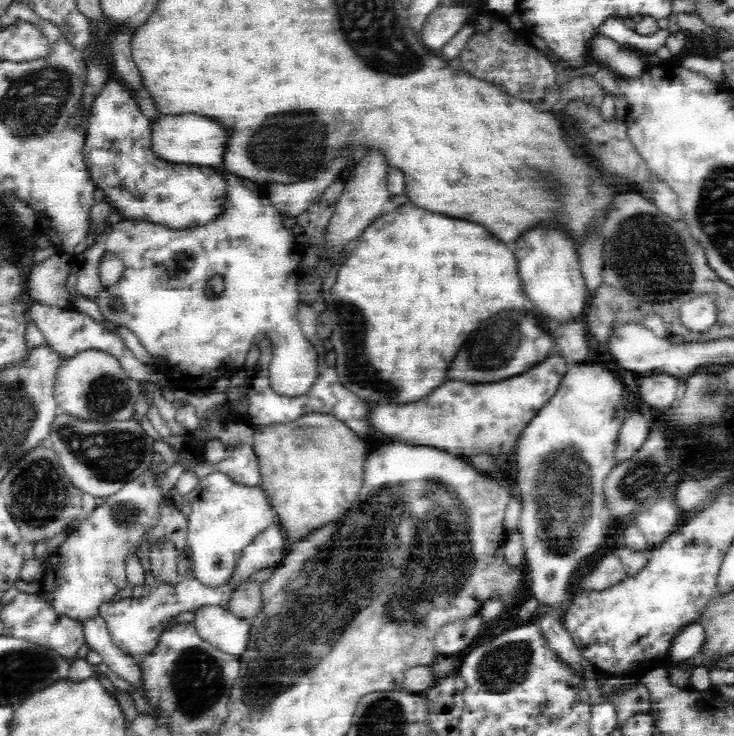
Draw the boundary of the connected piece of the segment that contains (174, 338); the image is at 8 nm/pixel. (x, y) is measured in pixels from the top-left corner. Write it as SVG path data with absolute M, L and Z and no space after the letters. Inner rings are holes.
M220 169L220 173L225 184L225 203L216 218L186 229L170 229L162 223L141 218L124 219L108 225L96 237L95 244L88 245L83 252L72 254L65 292L70 297L78 293L94 300L105 320L134 332L148 354L152 354L154 364L171 387L186 388L190 392L209 389L218 378L231 377L244 369L246 354L254 342L254 336L264 332L264 338L270 339L273 348L268 370L270 386L276 395L296 398L310 390L317 375L314 346L302 335L297 317L297 288L302 275L298 269L302 260L301 249L295 242L298 238L291 229L282 225L280 211L273 204L270 204L268 216L268 198L264 196L262 186L238 175L232 176L224 169ZM107 252L124 262L120 280L108 288L102 285L98 268ZM214 275L222 278L224 286L222 292L212 299L205 294L205 286ZM112 299L123 306L121 311L112 309Z

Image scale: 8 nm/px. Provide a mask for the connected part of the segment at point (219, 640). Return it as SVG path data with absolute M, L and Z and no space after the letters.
M206 606L194 612L193 623L200 638L226 654L236 657L244 654L250 634L249 620L218 606Z

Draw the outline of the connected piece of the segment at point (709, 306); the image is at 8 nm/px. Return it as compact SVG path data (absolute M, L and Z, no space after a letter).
M708 294L691 298L680 306L682 326L693 332L704 332L716 322L717 308Z

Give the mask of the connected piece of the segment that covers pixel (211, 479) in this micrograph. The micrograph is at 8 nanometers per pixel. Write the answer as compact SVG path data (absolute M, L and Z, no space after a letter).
M212 472L200 479L191 503L187 552L193 560L192 576L204 586L216 587L228 582L246 546L270 524L277 522L277 514L260 485L240 485L222 472Z

